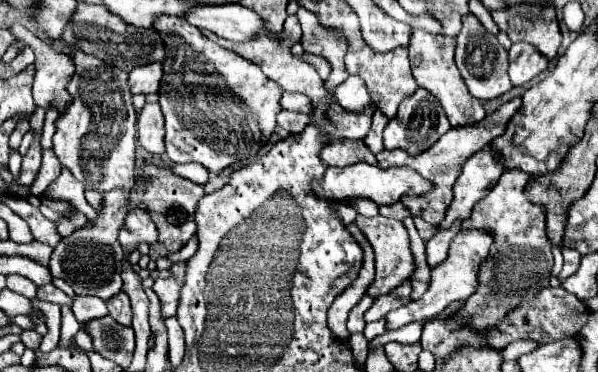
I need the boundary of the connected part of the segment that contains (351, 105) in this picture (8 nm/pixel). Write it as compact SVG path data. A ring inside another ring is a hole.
M348 77L342 85L334 87L334 95L338 99L338 103L346 109L346 111L362 111L364 105L370 103L370 95L364 87L356 87L356 83L360 83L360 77Z

